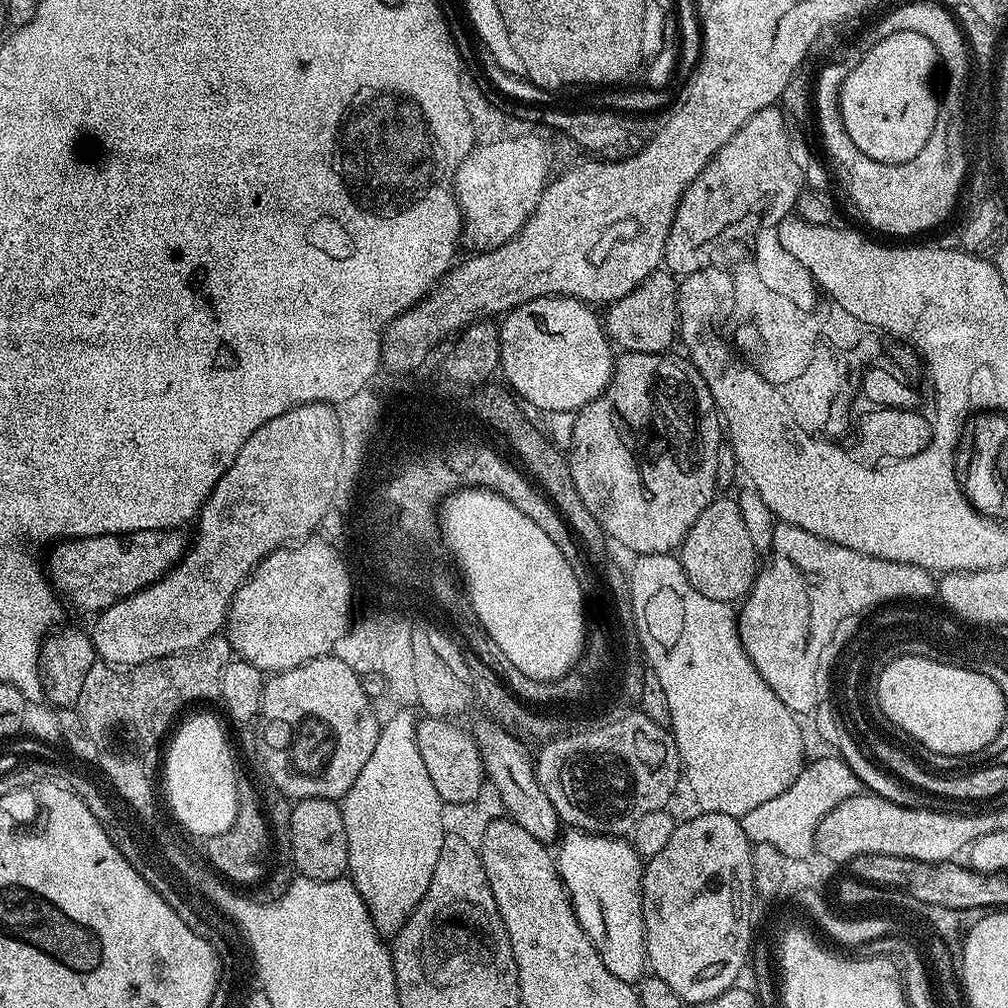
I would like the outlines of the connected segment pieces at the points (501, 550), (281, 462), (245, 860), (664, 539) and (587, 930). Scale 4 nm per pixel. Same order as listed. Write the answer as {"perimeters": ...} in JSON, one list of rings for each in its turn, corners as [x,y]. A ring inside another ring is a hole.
{"perimeters":[[[[488,492],[457,494],[456,500],[448,504],[444,524],[448,524],[450,547],[456,548],[456,556],[464,556],[464,563],[458,568],[476,615],[475,623],[484,627],[511,667],[535,680],[563,680],[560,672],[577,667],[584,655],[580,650],[581,593],[576,592],[576,580],[572,580],[568,564],[560,560],[560,552],[552,548],[552,540],[536,524],[528,524],[516,508],[508,508],[504,500],[488,496]]],[[[299,404],[286,414],[278,414],[278,418],[270,418],[266,426],[254,430],[246,446],[238,450],[230,470],[218,478],[214,490],[200,508],[194,524],[196,545],[193,548],[191,545],[185,551],[184,559],[158,582],[114,602],[95,617],[96,625],[90,628],[90,635],[97,657],[105,664],[131,666],[191,652],[217,635],[225,627],[234,594],[261,562],[279,548],[311,537],[319,529],[321,513],[328,504],[333,485],[336,485],[339,465],[340,443],[337,430],[333,428],[332,412],[325,404]]],[[[244,778],[237,779],[238,786],[238,814],[236,821],[222,834],[211,837],[207,841],[207,863],[218,866],[232,879],[233,885],[252,886],[263,881],[266,876],[264,863],[268,860],[268,840],[270,844],[270,825],[266,815],[266,809],[261,797],[256,796],[256,788],[250,781]],[[246,884],[246,885],[240,885]]],[[[621,351],[615,357],[614,375],[606,391],[598,399],[590,401],[585,408],[576,412],[572,449],[570,450],[573,458],[572,471],[575,472],[580,493],[583,493],[589,508],[592,508],[592,512],[599,516],[600,520],[607,524],[607,528],[616,533],[616,536],[620,536],[624,543],[630,544],[633,550],[638,550],[648,556],[675,553],[683,544],[690,526],[694,526],[694,522],[698,522],[698,514],[702,514],[702,510],[706,510],[706,506],[710,506],[718,496],[715,474],[718,471],[718,450],[722,443],[720,413],[717,412],[714,398],[698,369],[687,359],[675,360],[670,355]]],[[[568,830],[559,837],[554,859],[564,889],[574,906],[574,914],[582,930],[590,938],[602,966],[636,986],[644,979],[648,968],[648,951],[644,945],[644,911],[642,910],[642,858],[627,839],[599,836],[597,832]]]]}

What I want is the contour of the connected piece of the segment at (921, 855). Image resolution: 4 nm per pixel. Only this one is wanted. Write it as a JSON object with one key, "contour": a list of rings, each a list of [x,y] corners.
{"contour":[[[859,792],[854,796],[851,796],[846,800],[839,808],[835,808],[830,814],[826,816],[819,823],[820,826],[820,846],[822,846],[822,850],[826,852],[826,854],[830,854],[832,858],[846,858],[846,856],[860,857],[862,854],[890,854],[892,857],[910,857],[914,858],[916,861],[928,861],[928,852],[924,852],[926,848],[928,848],[928,844],[932,846],[932,850],[934,850],[934,854],[938,854],[940,856],[940,852],[936,852],[936,848],[940,848],[940,842],[942,840],[946,840],[946,832],[942,832],[944,828],[944,824],[942,824],[942,820],[940,820],[940,814],[937,812],[932,812],[925,808],[908,808],[898,806],[897,803],[888,802],[885,799],[878,798],[876,795],[869,792]]]}

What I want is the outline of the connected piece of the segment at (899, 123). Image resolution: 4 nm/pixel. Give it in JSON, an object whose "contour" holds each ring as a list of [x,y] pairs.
{"contour":[[[895,32],[890,34],[890,38],[882,38],[882,42],[878,42],[878,46],[874,46],[867,54],[860,57],[858,66],[854,66],[848,71],[848,76],[840,86],[840,113],[842,114],[842,122],[846,126],[846,134],[850,134],[854,146],[858,146],[858,150],[862,150],[862,154],[866,154],[866,158],[874,158],[878,162],[886,162],[887,164],[901,164],[913,160],[926,146],[930,134],[936,129],[938,115],[938,92],[936,96],[935,90],[932,89],[932,75],[935,74],[936,68],[938,72],[938,57],[930,38],[917,32]]]}

